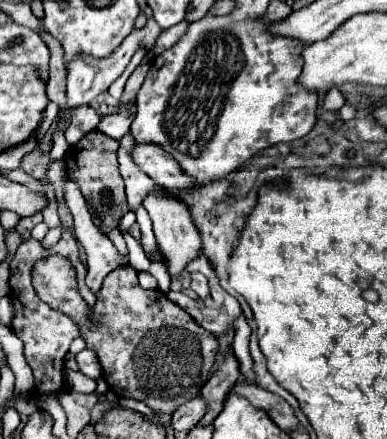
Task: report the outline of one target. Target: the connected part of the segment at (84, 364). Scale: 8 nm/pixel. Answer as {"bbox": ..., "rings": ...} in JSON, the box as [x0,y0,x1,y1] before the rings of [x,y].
{"bbox":[76,349,102,379],"rings":[[[90,349],[80,351],[80,353],[76,355],[76,361],[78,361],[80,371],[82,371],[84,375],[90,375],[90,377],[96,377],[96,379],[102,377],[102,367],[100,367],[98,357],[96,357],[94,351],[90,351]]]}

